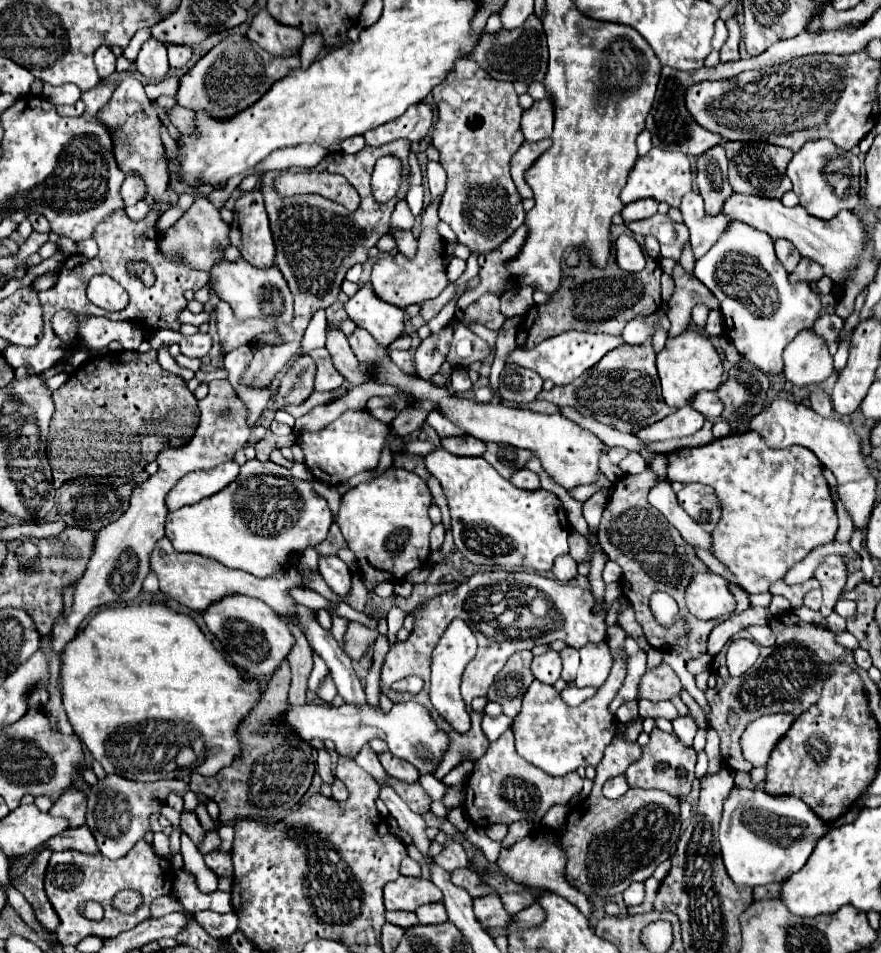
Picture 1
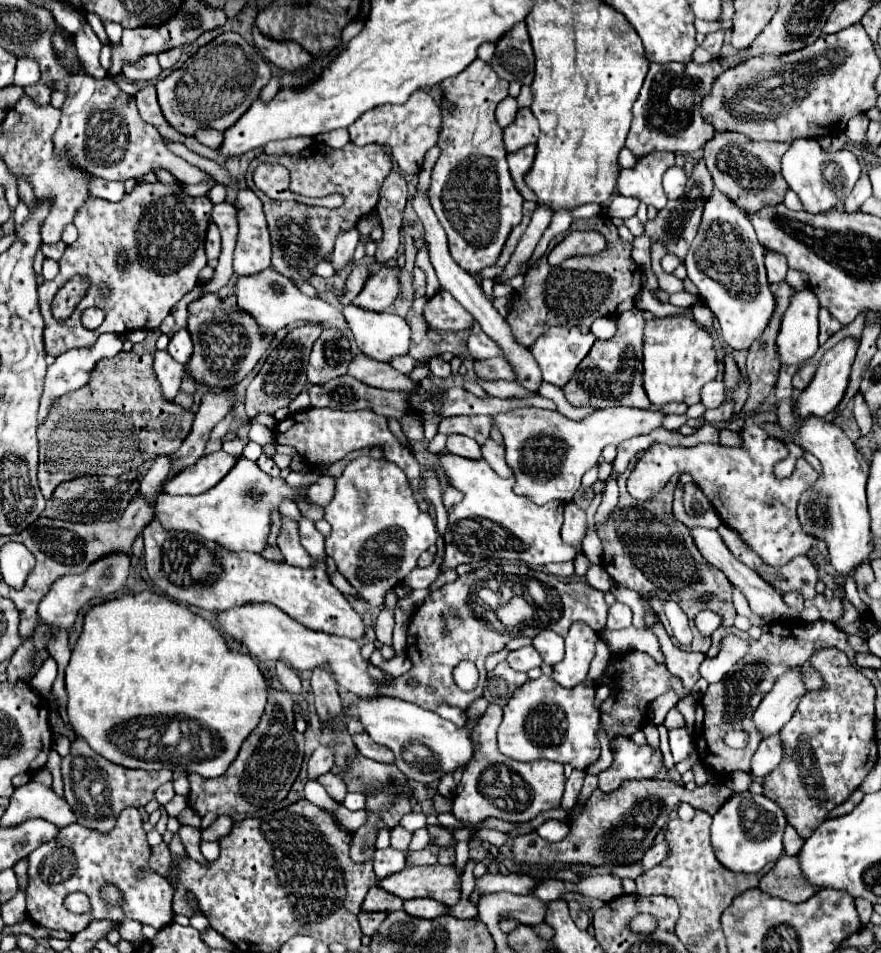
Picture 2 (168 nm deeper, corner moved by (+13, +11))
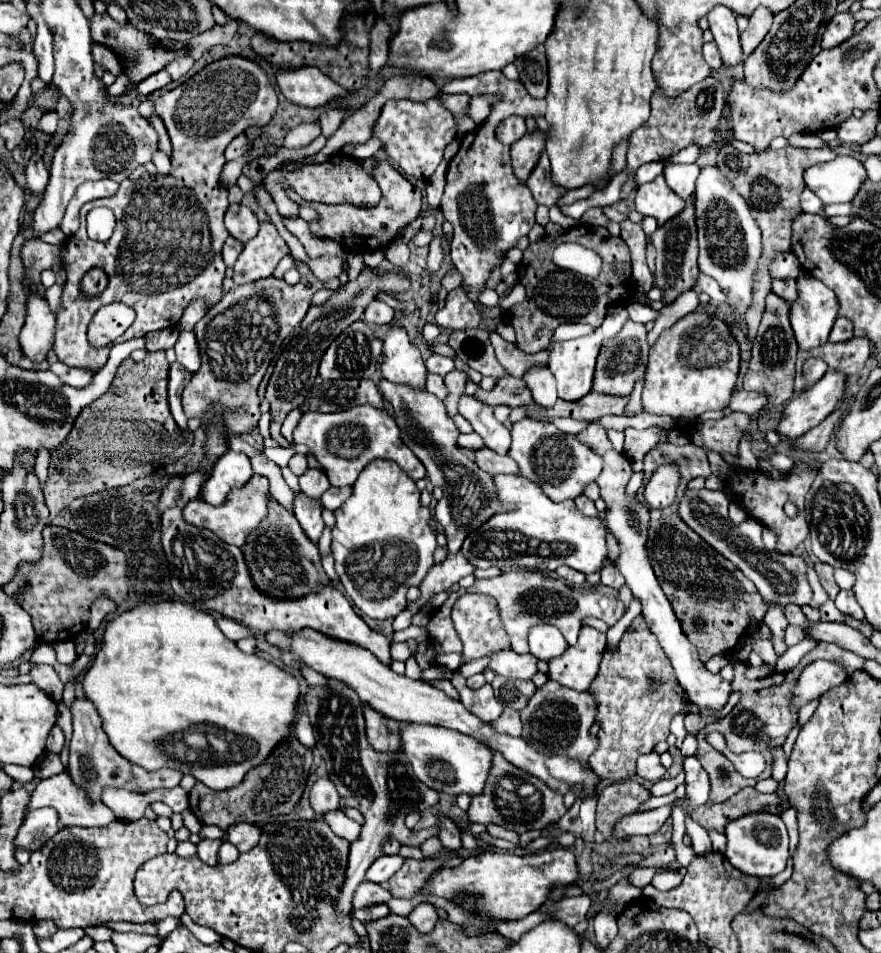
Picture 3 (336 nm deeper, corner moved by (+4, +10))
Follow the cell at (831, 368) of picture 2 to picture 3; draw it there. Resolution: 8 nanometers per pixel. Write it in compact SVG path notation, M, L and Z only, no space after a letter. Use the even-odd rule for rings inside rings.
M837 370L827 372L819 382L809 386L809 390L805 388L801 394L797 394L797 398L789 400L775 428L777 434L795 440L819 422L823 422L825 416L829 416L841 400L845 380L845 374Z

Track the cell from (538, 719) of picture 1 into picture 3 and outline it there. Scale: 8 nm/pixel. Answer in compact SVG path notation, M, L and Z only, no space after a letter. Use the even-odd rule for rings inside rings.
M547 680L547 684L533 694L529 704L521 712L523 738L531 742L531 746L535 746L535 750L539 752L565 754L569 758L579 760L581 764L587 764L589 756L599 746L597 738L589 734L595 714L597 714L595 698L589 692L577 692L567 686L561 686L559 682Z

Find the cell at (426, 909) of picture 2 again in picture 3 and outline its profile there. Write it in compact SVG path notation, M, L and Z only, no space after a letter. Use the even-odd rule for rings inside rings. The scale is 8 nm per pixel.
M419 904L407 918L415 930L419 930L419 934L429 934L437 922L437 912L431 904Z

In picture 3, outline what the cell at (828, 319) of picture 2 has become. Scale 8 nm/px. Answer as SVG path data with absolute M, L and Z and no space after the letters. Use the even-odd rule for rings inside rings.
M837 318L833 330L831 330L831 336L829 336L829 342L845 342L845 340L851 340L853 338L853 326L851 326L851 320L849 318Z

